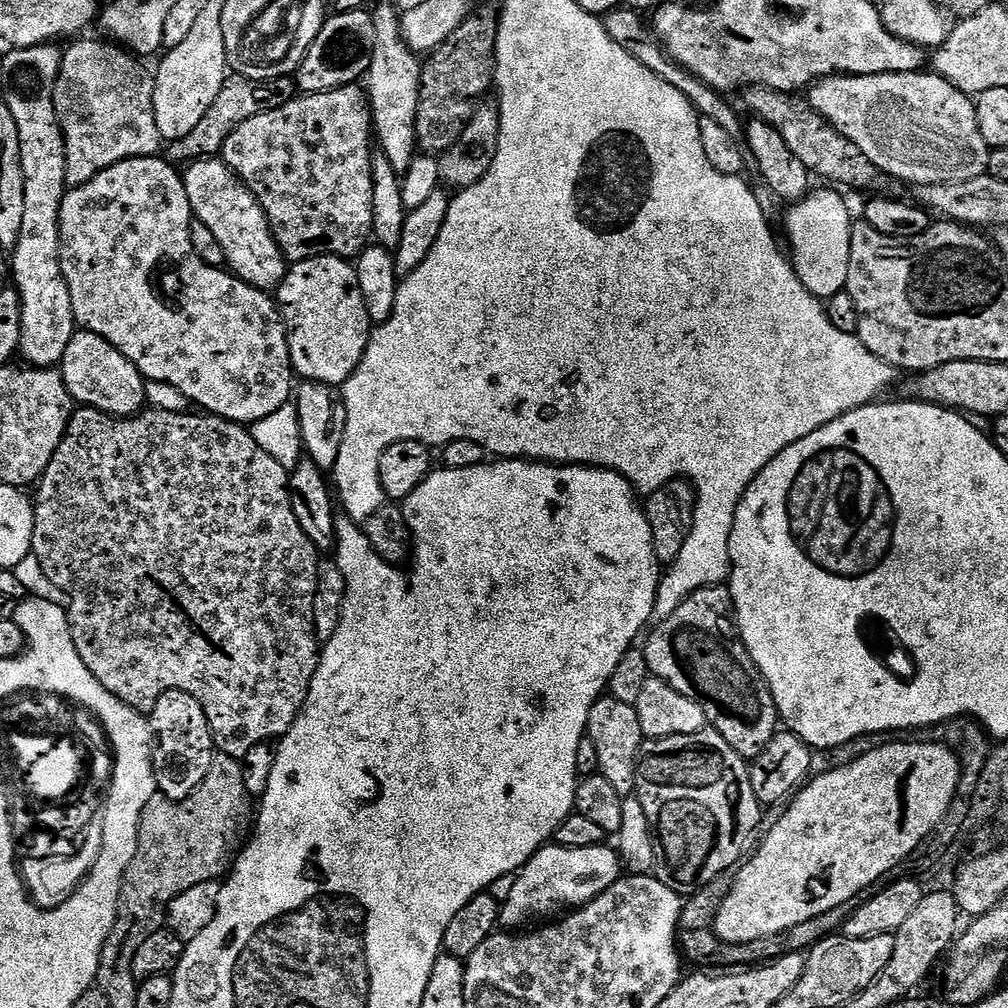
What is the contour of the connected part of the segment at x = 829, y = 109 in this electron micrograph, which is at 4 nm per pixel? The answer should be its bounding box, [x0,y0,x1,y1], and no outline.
[806,71,990,186]

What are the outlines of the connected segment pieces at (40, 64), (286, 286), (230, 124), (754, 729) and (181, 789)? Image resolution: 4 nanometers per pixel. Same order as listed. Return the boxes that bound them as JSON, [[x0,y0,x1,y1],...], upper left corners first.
[[3,42,78,368],[274,256,374,386],[166,75,298,166],[642,586,778,758],[148,690,212,800]]

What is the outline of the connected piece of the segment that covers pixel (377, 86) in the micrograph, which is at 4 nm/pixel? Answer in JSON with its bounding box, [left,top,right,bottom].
[366,4,422,174]

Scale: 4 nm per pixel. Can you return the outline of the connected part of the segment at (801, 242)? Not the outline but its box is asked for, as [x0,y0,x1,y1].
[784,186,854,298]

